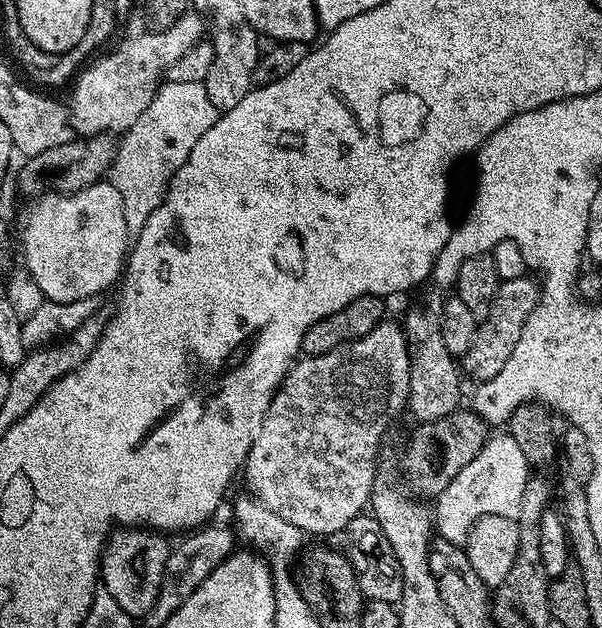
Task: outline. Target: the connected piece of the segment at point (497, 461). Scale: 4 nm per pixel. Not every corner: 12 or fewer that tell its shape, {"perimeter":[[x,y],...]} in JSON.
{"perimeter":[[496,432],[434,499],[464,544],[482,516],[519,519],[530,463]]}

